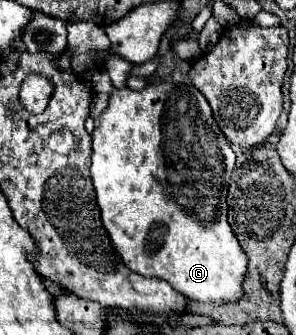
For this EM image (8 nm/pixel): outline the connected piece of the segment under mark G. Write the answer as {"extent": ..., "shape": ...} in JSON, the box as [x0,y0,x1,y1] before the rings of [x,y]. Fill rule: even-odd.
{"extent":[91,71,247,303],"shape":[[[97,71],[97,75],[93,75],[93,89],[97,93],[107,93],[109,95],[109,105],[107,109],[95,119],[95,131],[93,131],[93,157],[91,157],[91,177],[93,177],[93,187],[97,193],[97,203],[101,209],[101,219],[103,225],[117,249],[117,253],[121,255],[123,263],[135,271],[141,273],[145,277],[159,277],[165,279],[167,283],[171,283],[181,295],[185,295],[187,299],[193,301],[203,301],[203,303],[213,303],[213,301],[233,301],[241,295],[241,281],[247,273],[247,255],[243,253],[243,249],[239,247],[239,241],[235,239],[229,223],[227,223],[227,187],[229,187],[229,179],[231,179],[231,171],[235,167],[235,153],[229,145],[229,141],[225,139],[225,135],[221,133],[221,129],[217,127],[213,115],[211,115],[211,107],[207,103],[207,99],[197,91],[197,87],[193,87],[191,83],[171,83],[171,81],[155,81],[149,83],[145,89],[141,91],[133,91],[129,87],[121,87],[117,89],[113,85],[113,81],[109,79],[107,71]]]}

